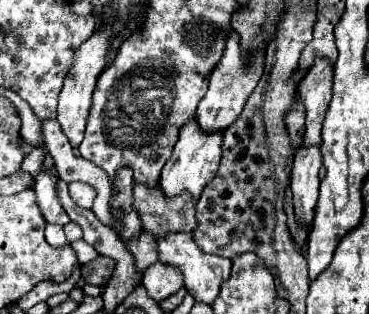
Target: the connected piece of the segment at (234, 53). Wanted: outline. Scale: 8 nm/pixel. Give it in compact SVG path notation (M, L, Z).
M232 30L228 36L228 44L224 50L224 56L220 60L220 64L214 68L212 76L210 76L210 84L208 84L208 92L206 96L200 100L198 108L196 108L196 122L200 126L202 132L206 134L216 134L216 132L224 132L242 112L248 96L252 94L252 90L256 88L262 70L264 70L264 56L256 56L256 60L248 60L248 64L244 64L244 58L240 56L240 46L238 46L238 36Z

